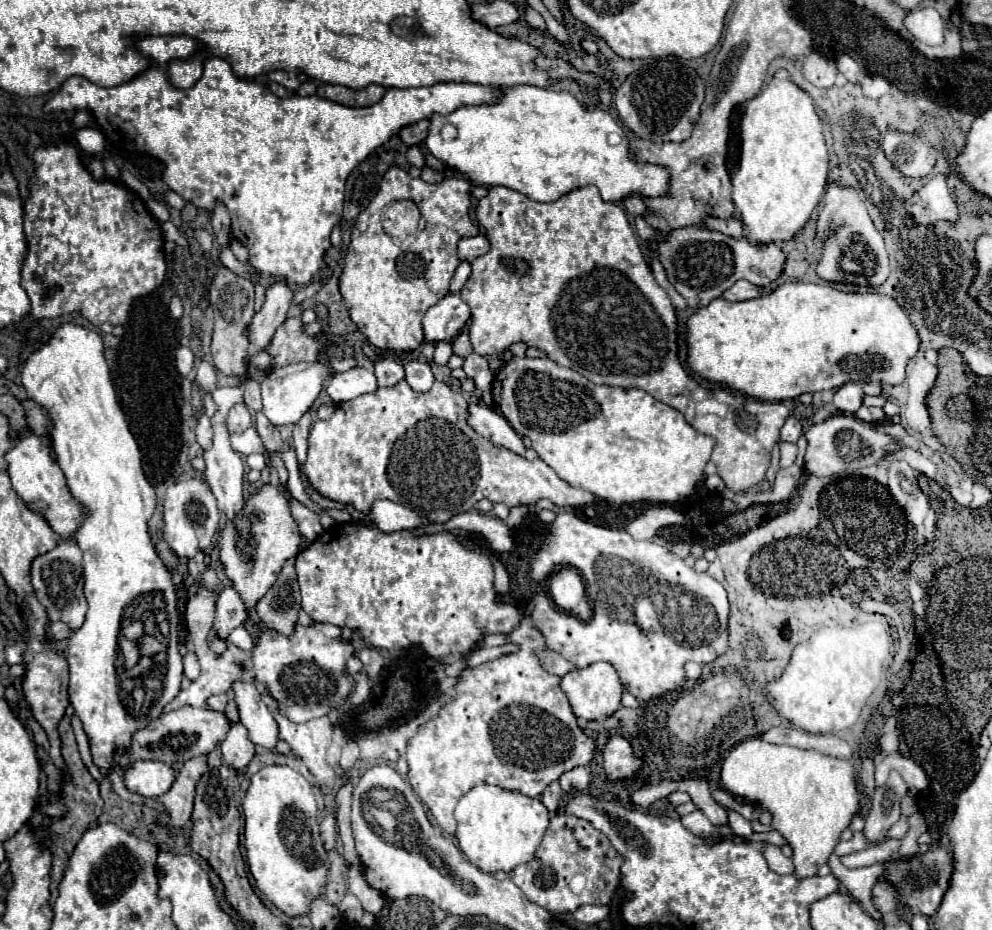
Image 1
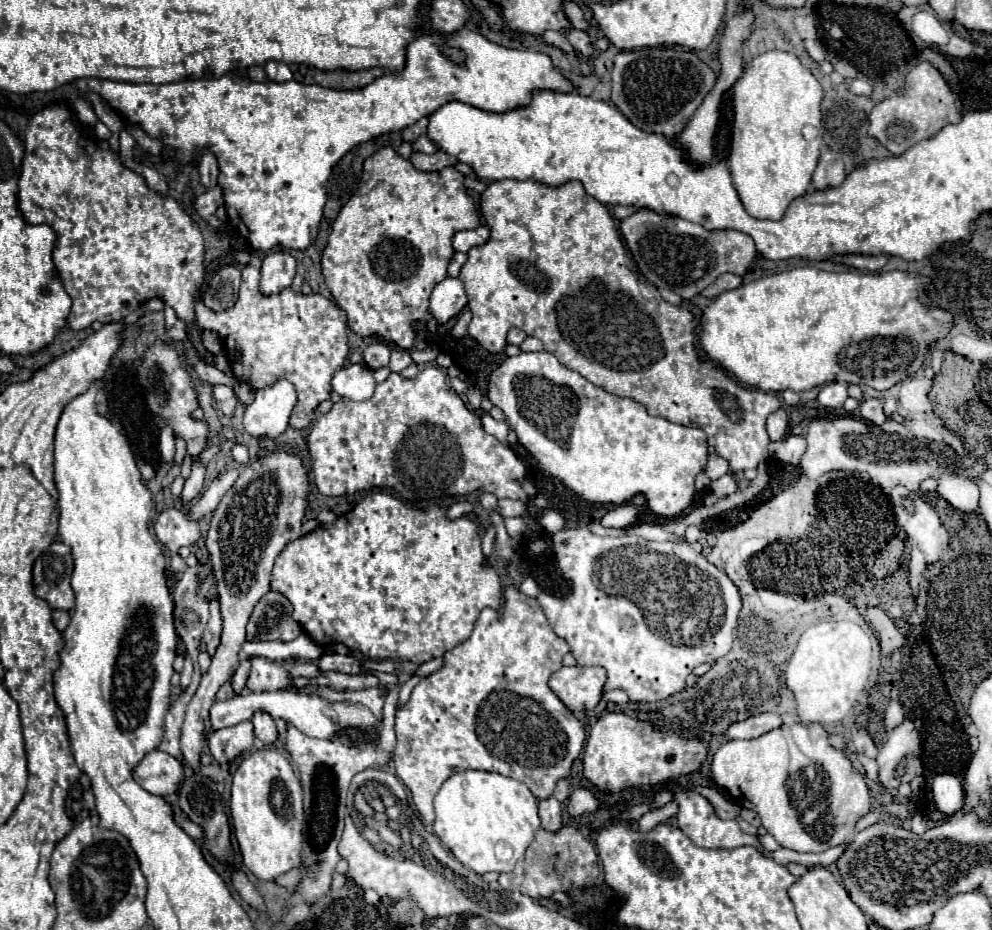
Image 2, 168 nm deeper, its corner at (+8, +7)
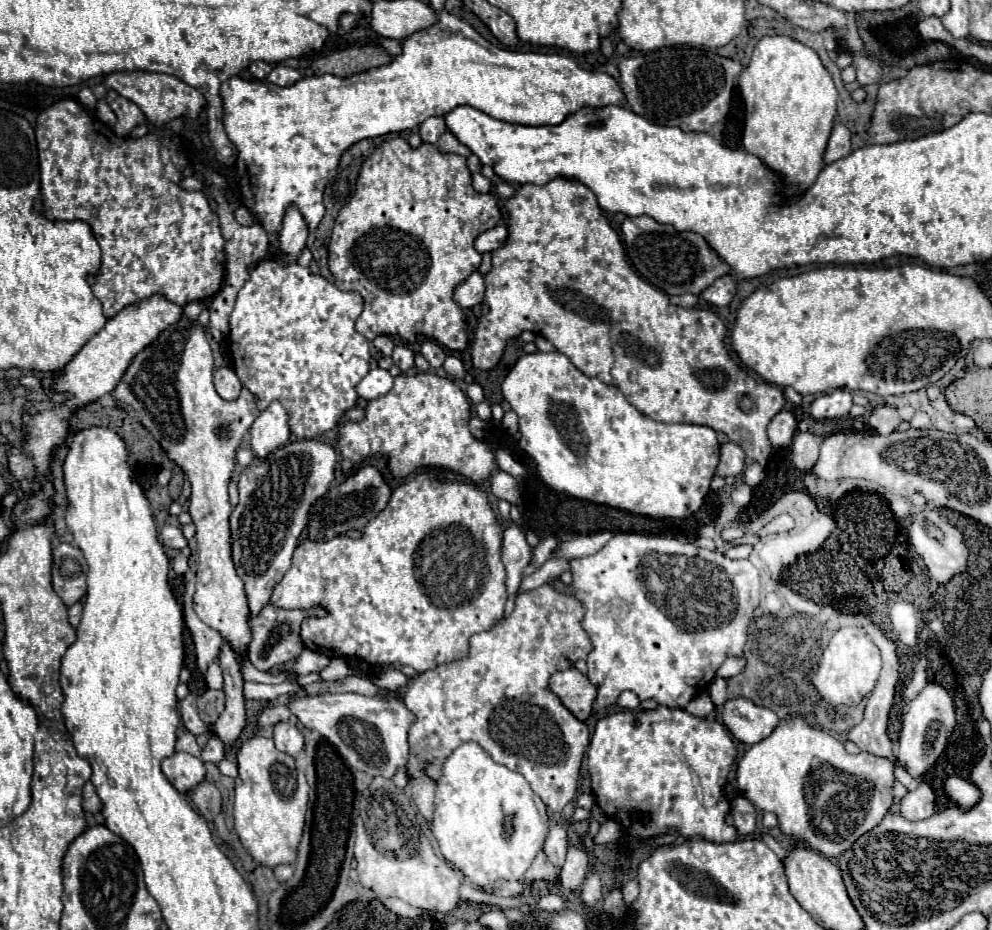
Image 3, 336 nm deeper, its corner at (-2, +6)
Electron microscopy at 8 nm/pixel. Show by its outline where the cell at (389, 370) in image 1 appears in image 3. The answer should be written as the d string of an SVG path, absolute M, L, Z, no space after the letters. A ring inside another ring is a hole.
M386 335L376 337L376 339L374 339L374 347L376 347L376 351L382 353L384 357L390 357L392 351L394 351L394 343L392 343L392 339L386 337Z

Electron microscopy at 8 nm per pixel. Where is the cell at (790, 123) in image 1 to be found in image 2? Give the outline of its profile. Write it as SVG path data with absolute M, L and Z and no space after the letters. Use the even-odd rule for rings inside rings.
M792 52L758 54L732 86L734 128L730 174L746 212L754 218L780 220L786 206L804 194L822 146L822 86Z

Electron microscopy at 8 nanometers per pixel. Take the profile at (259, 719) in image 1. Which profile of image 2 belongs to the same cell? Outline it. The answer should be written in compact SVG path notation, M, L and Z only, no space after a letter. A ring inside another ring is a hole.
M258 712L258 714L254 714L252 724L254 724L254 734L256 734L266 746L272 746L272 744L278 740L278 730L276 730L276 724L274 724L272 716L268 716L268 714L264 714L264 712Z

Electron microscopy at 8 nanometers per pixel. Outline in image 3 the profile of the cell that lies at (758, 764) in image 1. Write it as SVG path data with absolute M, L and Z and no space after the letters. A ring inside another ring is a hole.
M794 717L780 723L770 737L752 745L742 755L736 767L736 783L756 809L778 815L778 827L784 835L830 859L842 855L860 835L868 833L884 819L892 805L892 767L894 763L888 759L878 759L870 753L850 755L840 739L822 729L808 727L802 717Z

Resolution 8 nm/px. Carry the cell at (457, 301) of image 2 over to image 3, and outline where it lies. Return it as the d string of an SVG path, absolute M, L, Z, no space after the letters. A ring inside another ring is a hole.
M476 271L454 289L454 301L460 309L470 309L482 303L482 299L484 299L484 277Z

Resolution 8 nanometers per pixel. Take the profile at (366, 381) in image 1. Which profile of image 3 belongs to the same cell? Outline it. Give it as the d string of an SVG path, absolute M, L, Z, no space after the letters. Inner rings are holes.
M374 367L368 371L368 375L356 385L356 391L362 399L370 401L370 399L378 399L378 397L384 397L390 389L392 389L392 383L394 383L394 377L386 371L386 369L380 369L380 367Z

